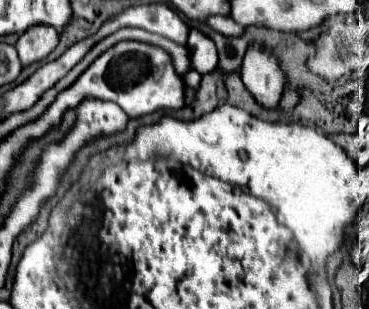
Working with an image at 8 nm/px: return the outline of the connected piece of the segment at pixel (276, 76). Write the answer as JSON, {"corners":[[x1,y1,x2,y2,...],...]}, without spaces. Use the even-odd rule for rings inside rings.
{"corners":[[251,46,243,60,241,78,257,104,263,108,277,108,287,80,283,70,277,66,277,60,269,52]]}

